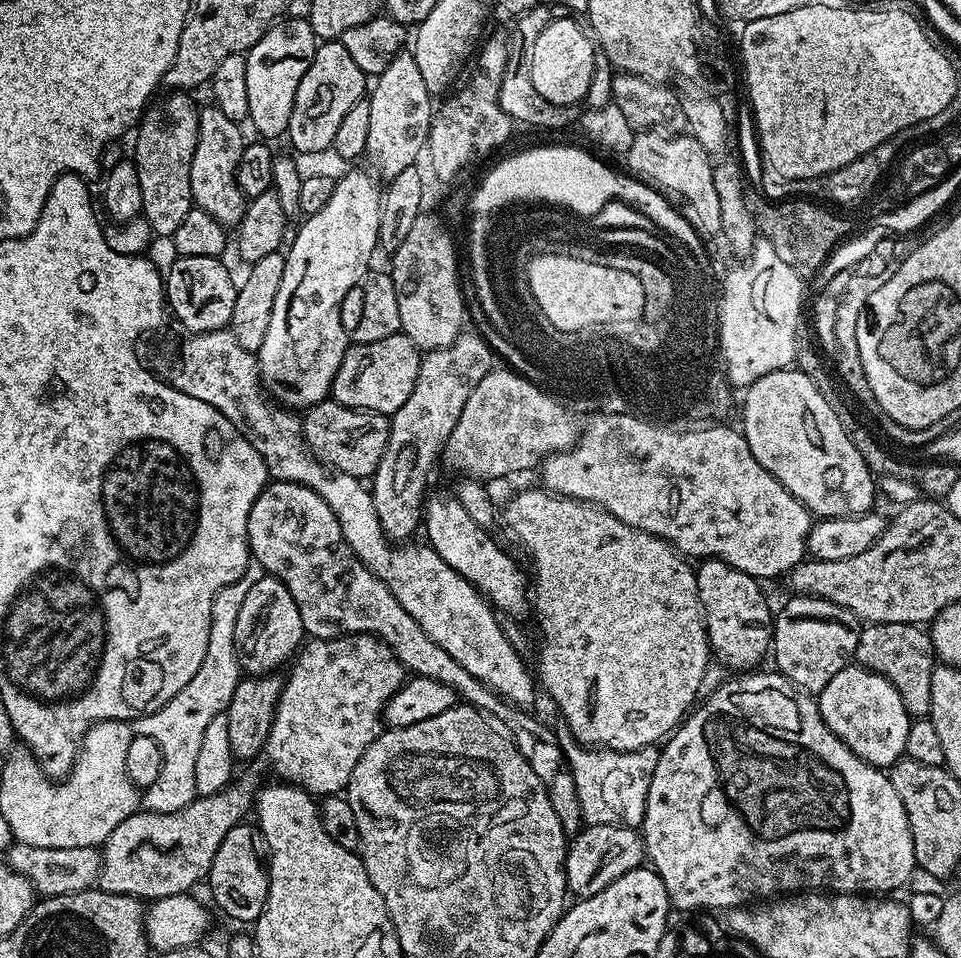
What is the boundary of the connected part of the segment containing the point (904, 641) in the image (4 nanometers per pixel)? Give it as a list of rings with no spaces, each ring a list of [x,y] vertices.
[[[868,624],[859,629],[855,663],[860,667],[882,674],[902,698],[909,717],[924,718],[930,710],[930,678],[933,668],[937,667],[938,657],[932,649],[931,635],[921,625]]]

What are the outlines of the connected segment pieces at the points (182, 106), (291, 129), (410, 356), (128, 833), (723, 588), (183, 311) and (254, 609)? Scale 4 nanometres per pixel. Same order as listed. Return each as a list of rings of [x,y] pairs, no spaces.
[[[176,90],[168,95],[172,96],[165,100],[157,99],[151,106],[145,107],[139,117],[135,129],[134,157],[138,186],[144,199],[143,215],[148,215],[153,230],[164,238],[171,237],[172,232],[178,228],[178,222],[182,222],[182,218],[186,218],[194,206],[188,191],[188,167],[196,149],[199,120],[198,104],[188,97],[191,95],[187,91]]]
[[[339,39],[325,40],[317,47],[306,74],[302,74],[298,82],[286,133],[286,140],[293,144],[297,153],[331,149],[332,139],[342,118],[357,105],[359,100],[356,99],[365,95],[364,80],[366,74],[358,62],[346,54],[346,46]]]
[[[403,334],[387,336],[369,344],[353,343],[332,379],[331,399],[342,407],[363,409],[365,412],[396,412],[414,390],[421,359],[416,345]]]
[[[248,780],[241,784],[229,783],[227,787],[212,796],[197,795],[192,803],[180,812],[149,812],[137,810],[118,825],[102,845],[98,887],[115,896],[135,896],[141,902],[153,902],[168,895],[191,893],[195,884],[207,877],[214,854],[222,846],[222,838],[235,824],[249,815],[254,804],[254,788]]]
[[[704,558],[695,565],[696,588],[700,592],[700,606],[704,613],[704,628],[708,632],[708,646],[713,657],[716,656],[725,669],[752,670],[764,655],[769,655],[773,637],[773,609],[768,609],[768,600],[760,589],[761,581],[743,568],[734,568],[725,560]]]
[[[176,256],[173,264],[166,270],[166,304],[176,315],[176,320],[184,328],[189,328],[189,333],[219,332],[227,329],[232,321],[234,302],[236,301],[237,285],[232,284],[232,276],[223,263],[223,259],[214,256]]]
[[[264,574],[261,577],[261,580],[253,579],[238,610],[238,620],[234,622],[234,654],[237,666],[245,677],[275,673],[276,667],[301,647],[306,636],[300,611],[286,586],[274,576]]]

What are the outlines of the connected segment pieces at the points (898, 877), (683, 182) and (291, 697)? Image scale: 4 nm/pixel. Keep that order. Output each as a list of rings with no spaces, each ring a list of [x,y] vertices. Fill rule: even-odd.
[[[752,670],[737,675],[740,677],[733,684],[721,683],[709,695],[712,697],[704,705],[701,703],[667,737],[668,745],[651,765],[648,777],[650,794],[646,798],[642,839],[647,863],[668,887],[669,901],[673,905],[681,904],[684,908],[692,908],[696,904],[696,892],[700,896],[712,896],[715,892],[730,887],[732,879],[740,884],[753,884],[760,892],[772,892],[768,894],[796,894],[801,890],[831,890],[836,894],[892,894],[888,892],[903,884],[907,885],[918,865],[914,858],[914,842],[910,834],[910,822],[906,818],[906,806],[902,806],[898,790],[894,790],[891,775],[867,764],[862,758],[858,758],[858,754],[850,751],[826,726],[817,701],[809,693],[796,688],[776,670],[760,671]]]
[[[644,132],[641,136],[639,133],[633,135],[632,143],[626,149],[626,155],[628,155],[627,171],[631,175],[671,194],[673,197],[681,196],[688,203],[688,208],[686,207],[688,221],[692,223],[692,229],[699,232],[701,237],[708,238],[708,236],[717,235],[720,232],[722,210],[718,207],[718,192],[714,190],[714,176],[712,174],[714,164],[710,159],[710,153],[691,134],[676,136],[671,140],[668,136],[655,136],[652,132]]]
[[[360,634],[338,636],[335,640],[309,639],[299,649],[300,660],[291,661],[292,669],[286,675],[276,712],[272,715],[266,756],[268,754],[272,759],[272,768],[280,775],[277,777],[320,798],[331,797],[347,789],[356,761],[381,731],[384,707],[398,687],[398,680],[392,677],[393,661],[380,660],[374,649],[364,648],[364,640],[365,637]]]

